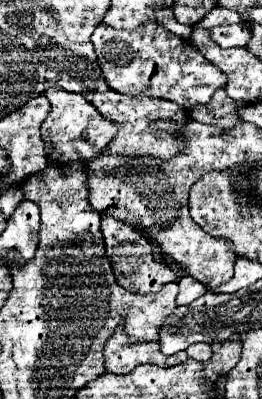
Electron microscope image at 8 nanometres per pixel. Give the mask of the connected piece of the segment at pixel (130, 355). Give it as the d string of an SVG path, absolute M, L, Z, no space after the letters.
M122 330L108 340L104 348L106 370L112 374L130 374L138 364L154 364L154 366L176 366L184 362L186 352L178 352L174 356L164 356L158 348L158 342L142 342L130 344Z

